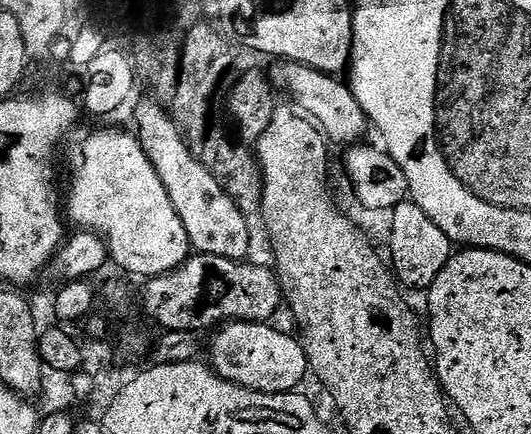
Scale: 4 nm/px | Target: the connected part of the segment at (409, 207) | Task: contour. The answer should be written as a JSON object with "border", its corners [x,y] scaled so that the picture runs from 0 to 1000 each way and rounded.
{"border":[[[778,463],[748,470],[740,484],[740,535],[733,560],[733,611],[750,647],[761,661],[783,659],[791,673],[802,671],[823,645],[823,636],[849,597],[853,560],[849,548]]]}

